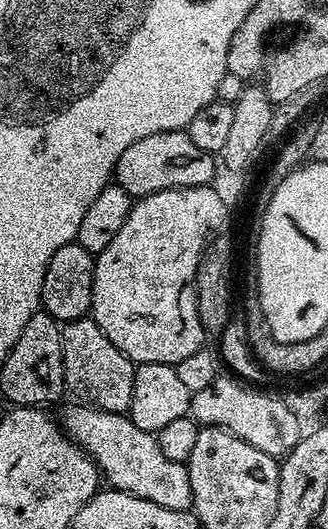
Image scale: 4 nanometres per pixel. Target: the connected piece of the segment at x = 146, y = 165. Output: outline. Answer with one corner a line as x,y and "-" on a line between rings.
185,130
161,131
152,133
152,137
140,137
140,141
132,141
132,145
120,153
114,179
132,197
160,193
164,189
204,187
215,182
214,159
211,152
197,147

